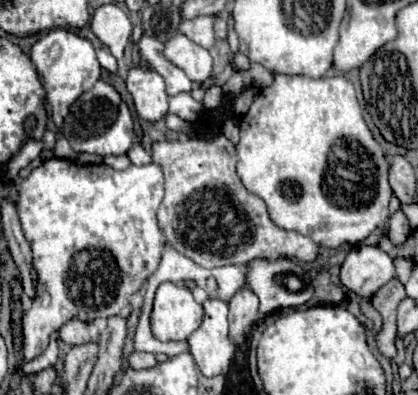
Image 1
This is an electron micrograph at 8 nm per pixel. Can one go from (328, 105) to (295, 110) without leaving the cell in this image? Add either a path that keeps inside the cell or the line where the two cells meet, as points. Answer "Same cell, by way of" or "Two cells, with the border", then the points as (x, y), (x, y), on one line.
Same cell, by way of (312, 107)

